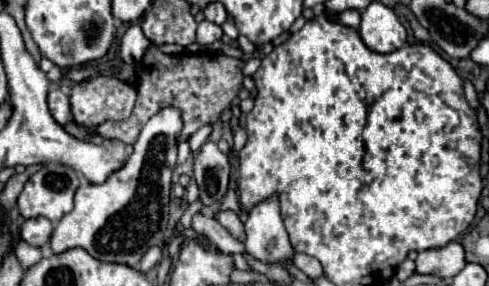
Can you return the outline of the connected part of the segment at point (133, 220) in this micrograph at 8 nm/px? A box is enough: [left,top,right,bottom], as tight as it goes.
[50,107,182,267]

